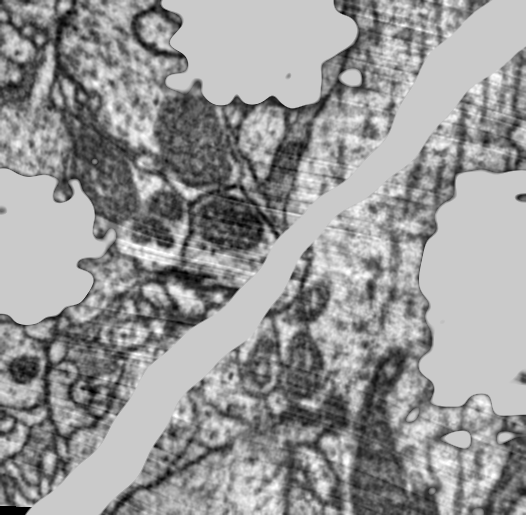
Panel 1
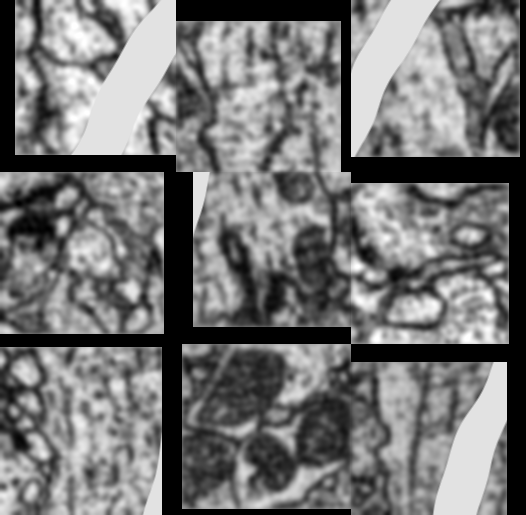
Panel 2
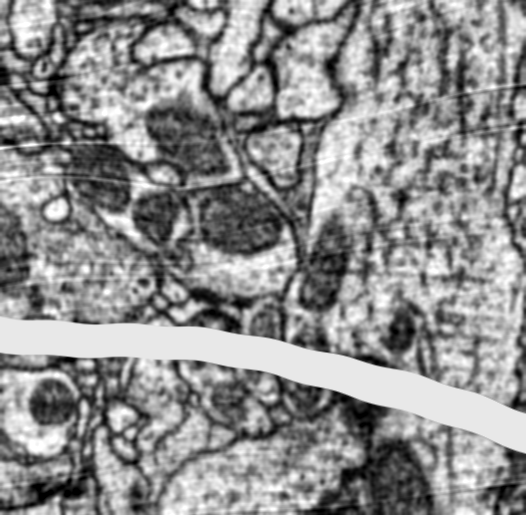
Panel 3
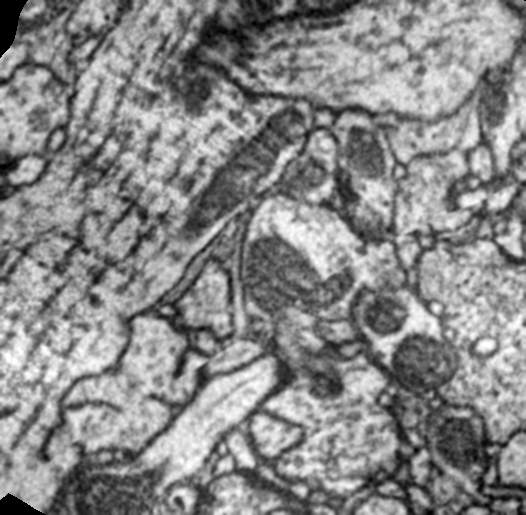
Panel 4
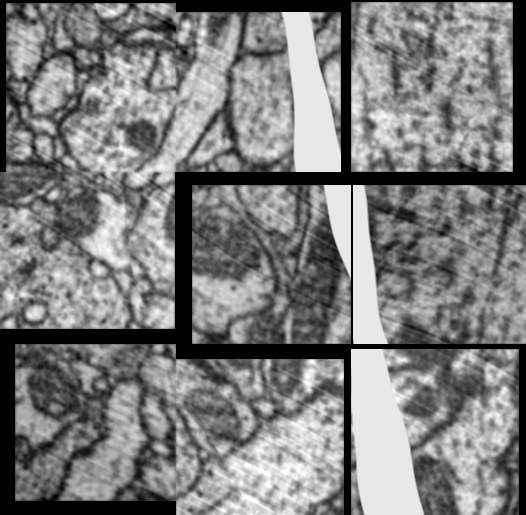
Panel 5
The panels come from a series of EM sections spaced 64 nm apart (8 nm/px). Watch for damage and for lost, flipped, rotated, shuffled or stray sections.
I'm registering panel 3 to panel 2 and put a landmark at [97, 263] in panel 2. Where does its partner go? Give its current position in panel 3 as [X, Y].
[149, 387]

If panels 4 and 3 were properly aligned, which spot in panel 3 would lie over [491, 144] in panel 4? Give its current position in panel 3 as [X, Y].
[127, 476]

